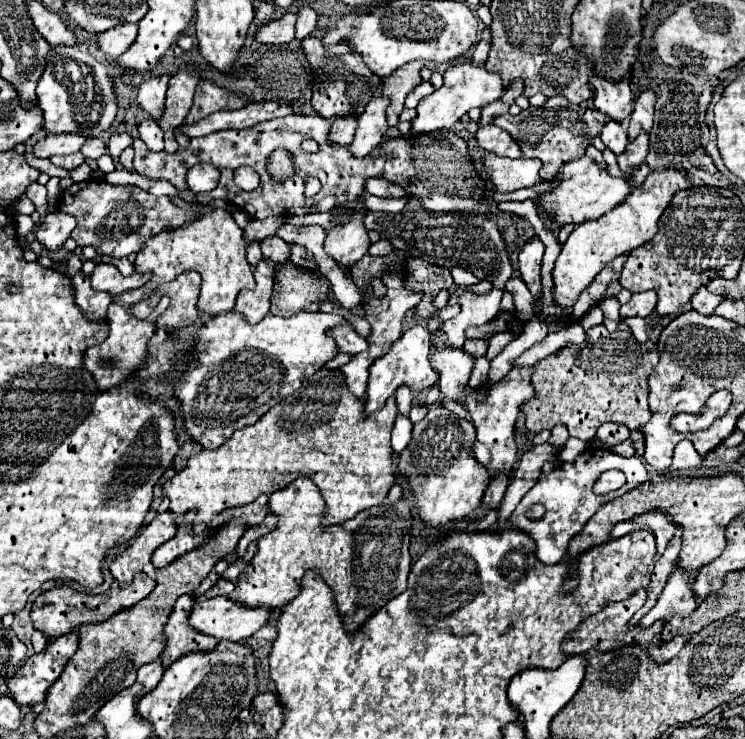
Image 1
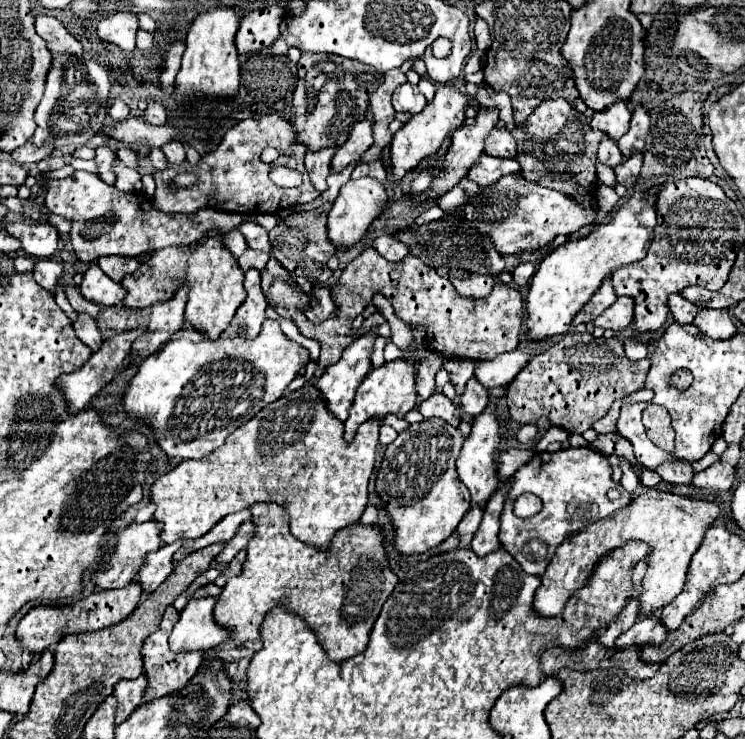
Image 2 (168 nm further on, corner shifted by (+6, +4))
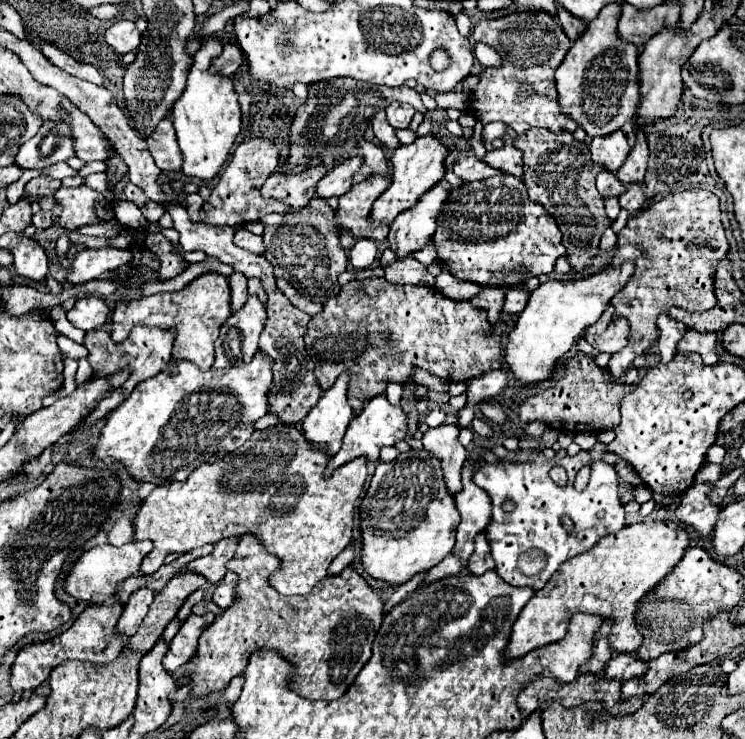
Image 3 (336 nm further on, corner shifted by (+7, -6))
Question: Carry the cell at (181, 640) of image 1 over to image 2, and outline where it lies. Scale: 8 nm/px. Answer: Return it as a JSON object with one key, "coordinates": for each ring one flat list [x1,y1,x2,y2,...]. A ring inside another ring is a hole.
{"coordinates":[[170,605,158,625,158,629,144,641,144,647,142,647,142,657,144,657,144,673,148,677,148,687,144,691,144,701,152,701,152,699,158,699,158,697,164,697,168,693,174,693,178,689,182,689,188,679,194,677,194,673,198,671,202,659,204,659,204,653,206,651,188,651,188,653,174,653,168,645,168,635,172,631,172,627,176,625,178,621,178,611]]}

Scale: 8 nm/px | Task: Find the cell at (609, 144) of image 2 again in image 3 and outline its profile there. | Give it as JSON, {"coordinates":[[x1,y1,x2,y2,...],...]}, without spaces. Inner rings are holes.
{"coordinates":[[601,171,597,175,597,189,599,189,599,195,603,199,619,197,621,193,627,191,627,187,623,187,623,183,619,183,617,175,615,173,609,173,609,171]]}

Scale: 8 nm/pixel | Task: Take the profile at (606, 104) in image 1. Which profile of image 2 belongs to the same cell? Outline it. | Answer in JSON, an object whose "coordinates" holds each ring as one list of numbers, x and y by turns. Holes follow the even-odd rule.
{"coordinates":[[616,101,608,109,594,111,590,125,592,125,592,129,600,129,606,135,610,135,614,141,618,141,628,131,630,115,632,115,632,111,628,109,626,101]]}

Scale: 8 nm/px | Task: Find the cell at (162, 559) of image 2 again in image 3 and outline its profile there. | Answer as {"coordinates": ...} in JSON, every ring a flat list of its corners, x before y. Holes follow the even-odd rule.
{"coordinates":[[139,589,139,591,135,591,131,595,129,603,123,609,123,613,121,613,121,617,119,617,117,625,115,625,115,631,119,635,125,635,125,637,135,635,135,631,141,625,143,617,147,615,147,609,149,609,153,597,155,597,155,593,151,589]]}

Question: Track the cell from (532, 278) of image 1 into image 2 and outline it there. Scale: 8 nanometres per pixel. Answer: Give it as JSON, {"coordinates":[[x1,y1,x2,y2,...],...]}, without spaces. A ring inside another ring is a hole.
{"coordinates":[[530,261,520,263,520,265,514,269,514,273,512,273,514,283,516,283,516,285,528,285,528,283,530,283,532,273,534,273,534,265,532,265]]}

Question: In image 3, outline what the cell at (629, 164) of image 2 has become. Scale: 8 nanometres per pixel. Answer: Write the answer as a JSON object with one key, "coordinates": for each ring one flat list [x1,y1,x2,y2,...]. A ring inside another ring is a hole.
{"coordinates":[[639,185,627,187,627,193,623,193,619,197,621,209,629,211,629,215,637,215,643,209,643,201,645,201,645,195,643,195,643,191,641,191]]}

